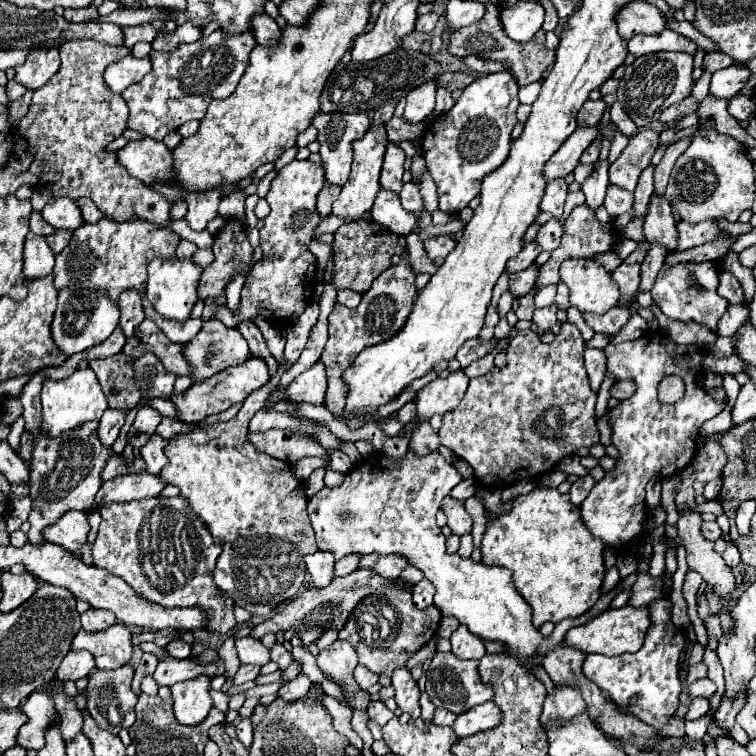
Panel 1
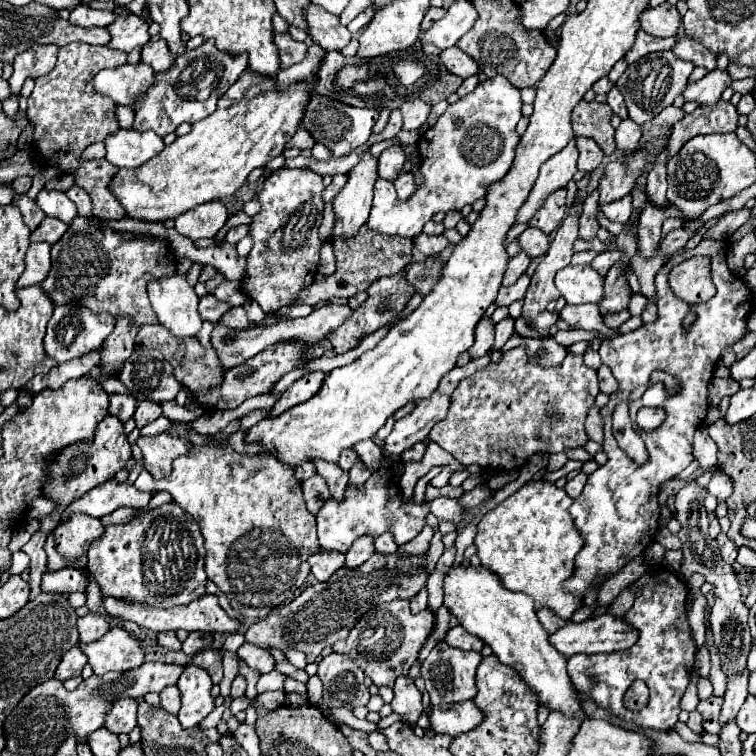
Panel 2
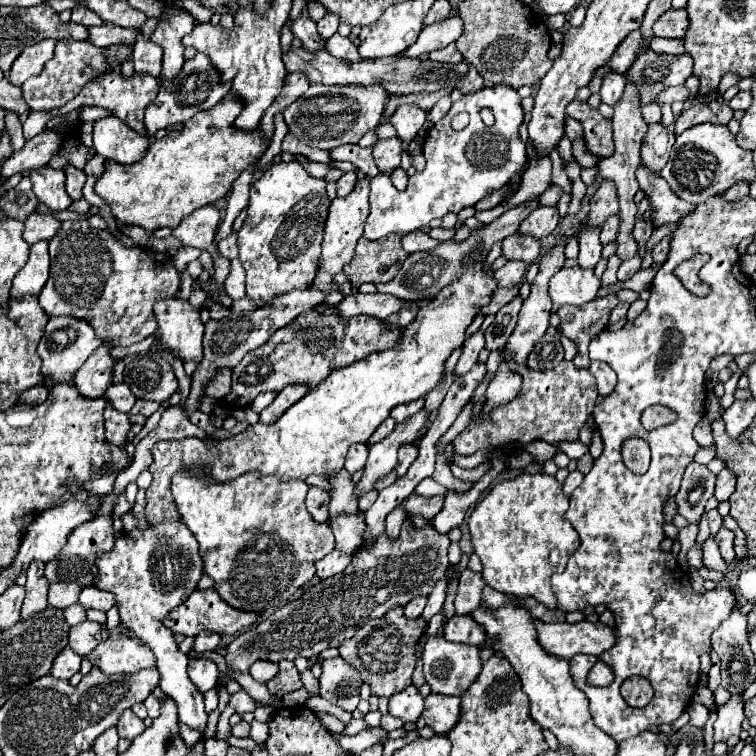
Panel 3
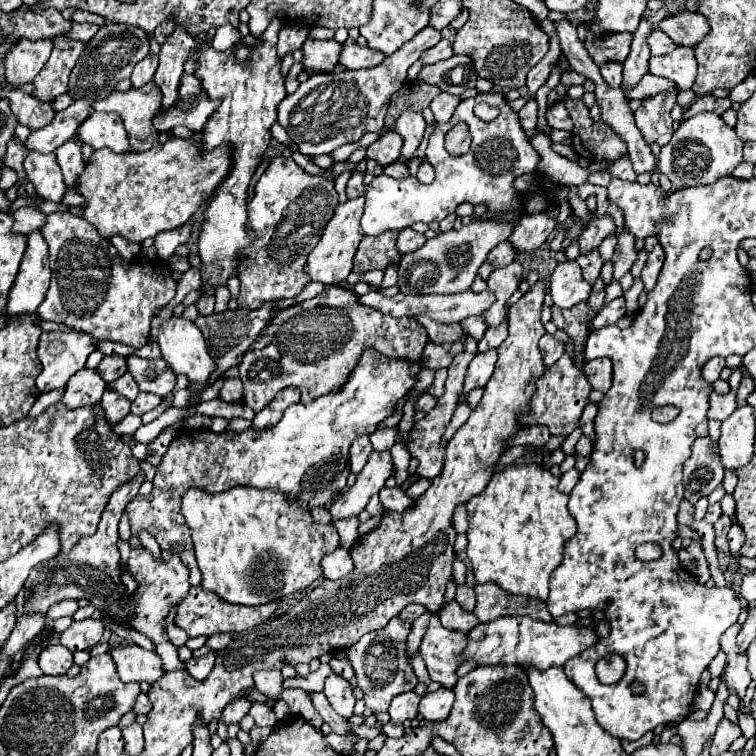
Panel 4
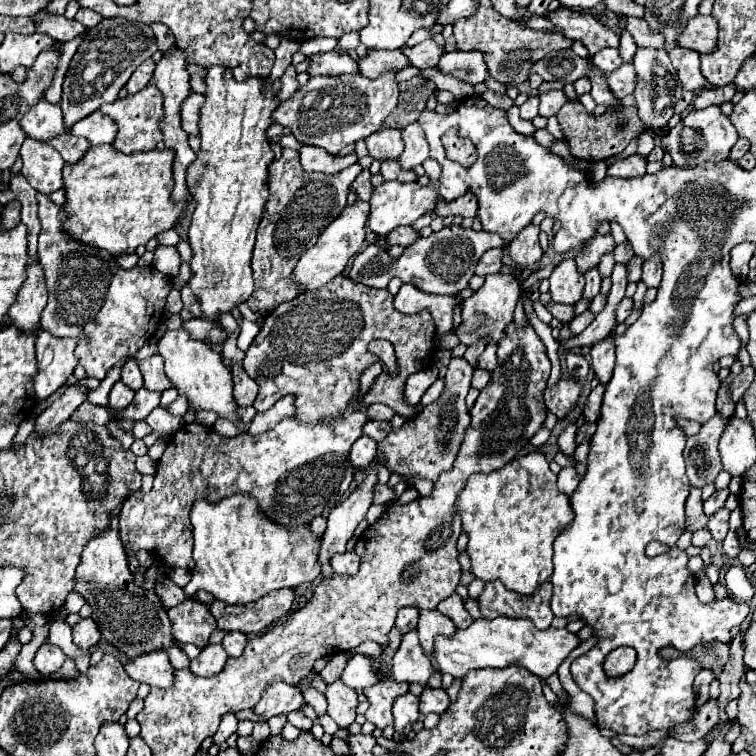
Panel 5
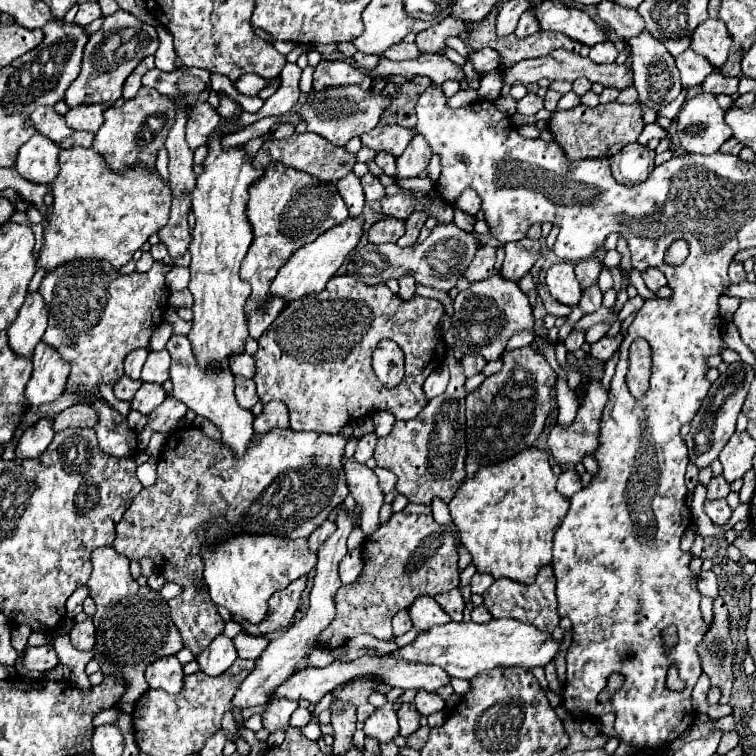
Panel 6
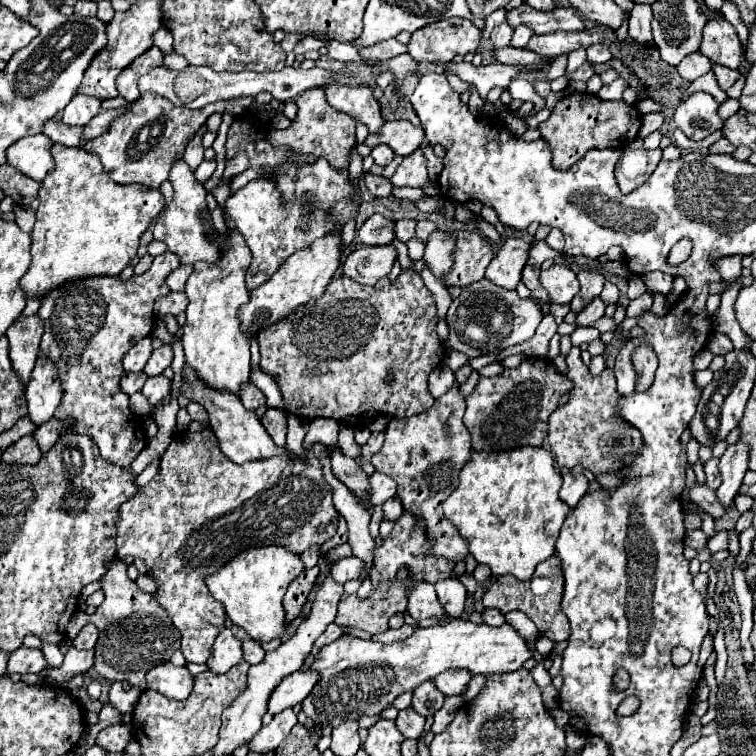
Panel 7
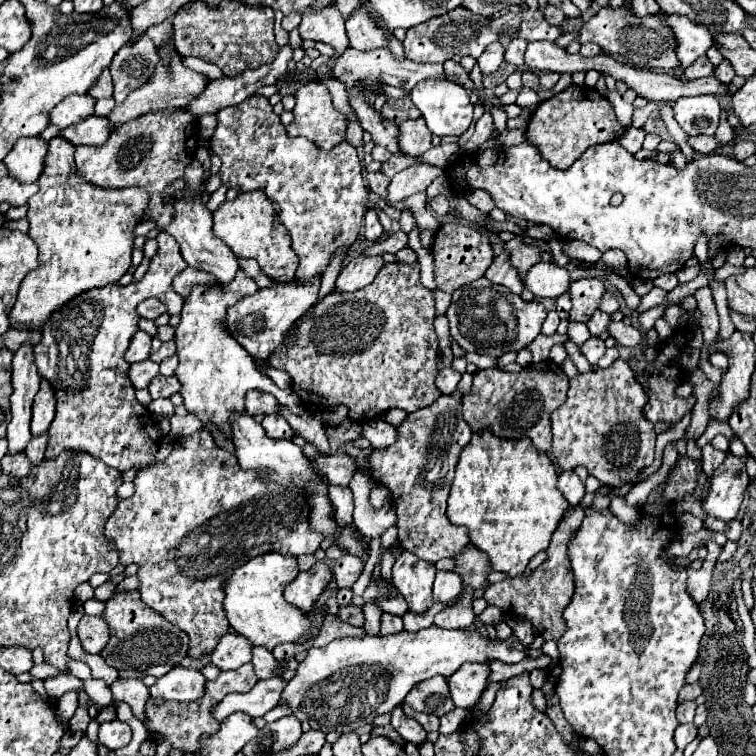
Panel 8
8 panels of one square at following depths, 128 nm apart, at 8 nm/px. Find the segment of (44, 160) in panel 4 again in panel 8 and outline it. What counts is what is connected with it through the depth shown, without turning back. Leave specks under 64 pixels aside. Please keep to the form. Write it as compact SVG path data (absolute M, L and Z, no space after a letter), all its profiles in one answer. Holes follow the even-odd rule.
M20 138L10 154L4 158L10 176L18 182L36 182L42 172L42 162L46 156L46 142L40 138Z

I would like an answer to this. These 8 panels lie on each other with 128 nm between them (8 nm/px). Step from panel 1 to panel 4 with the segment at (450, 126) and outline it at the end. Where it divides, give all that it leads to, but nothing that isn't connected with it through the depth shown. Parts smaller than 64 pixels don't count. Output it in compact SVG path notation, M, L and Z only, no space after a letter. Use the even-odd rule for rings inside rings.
M478 94L474 98L466 98L458 104L454 116L446 124L438 124L430 134L426 158L436 170L436 178L432 184L420 184L418 178L408 176L404 180L394 180L386 174L376 176L366 186L366 210L362 216L362 230L368 236L380 236L386 230L402 230L412 226L414 222L442 220L456 210L458 204L484 204L488 212L492 212L490 220L502 220L510 224L518 224L524 216L524 200L522 194L514 188L514 180L522 174L534 174L540 164L540 154L528 142L524 130L518 124L518 114L510 110L506 98L502 94ZM486 102L500 110L500 116L492 122L484 122L474 114L474 106ZM466 122L472 134L472 146L464 156L450 156L444 150L444 134L450 126Z

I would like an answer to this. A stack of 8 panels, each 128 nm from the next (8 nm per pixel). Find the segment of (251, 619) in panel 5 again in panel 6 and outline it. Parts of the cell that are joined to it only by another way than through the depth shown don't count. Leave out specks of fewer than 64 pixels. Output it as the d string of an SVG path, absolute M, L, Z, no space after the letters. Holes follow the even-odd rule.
M306 576L294 580L294 584L288 584L284 590L278 590L274 592L274 596L270 598L270 614L268 618L254 626L254 624L246 624L244 620L240 618L234 618L236 622L240 622L244 626L244 630L252 636L256 634L270 634L270 632L276 632L276 630L282 630L282 628L288 628L290 626L290 620L294 616L294 612L298 610L298 602L300 602L300 594L304 592L306 588Z

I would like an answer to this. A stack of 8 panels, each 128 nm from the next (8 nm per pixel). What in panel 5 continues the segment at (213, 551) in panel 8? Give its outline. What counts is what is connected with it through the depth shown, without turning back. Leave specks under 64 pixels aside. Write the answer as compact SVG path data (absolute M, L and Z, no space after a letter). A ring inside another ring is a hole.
M362 406L362 408L348 408L340 418L328 420L326 424L300 424L294 418L284 418L282 422L276 424L276 428L260 436L242 432L234 438L224 438L216 434L212 426L204 426L198 422L182 424L180 430L168 440L162 458L156 462L156 478L152 490L148 494L134 492L126 498L118 514L120 540L126 546L130 546L132 554L136 554L138 550L146 550L158 562L192 570L196 564L192 558L190 508L200 498L208 502L218 502L232 494L248 494L256 498L258 508L264 512L264 516L274 520L276 524L282 524L286 528L308 526L310 520L314 520L314 516L324 514L330 502L334 506L336 498L348 494L354 476L354 466L350 464L350 446L356 442L356 438L362 436L362 426L366 420L368 420L366 406ZM192 598L168 610L172 632L178 642L190 642L196 648L206 648L212 632L218 628L214 616L210 616L210 608Z

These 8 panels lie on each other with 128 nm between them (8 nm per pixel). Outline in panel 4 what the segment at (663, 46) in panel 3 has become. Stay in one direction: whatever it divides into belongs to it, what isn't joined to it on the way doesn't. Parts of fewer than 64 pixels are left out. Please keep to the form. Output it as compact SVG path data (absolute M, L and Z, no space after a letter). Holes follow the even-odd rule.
M654 28L654 32L650 32L650 36L646 38L648 46L650 46L650 52L652 56L658 56L658 54L666 54L666 52L672 52L676 48L676 44L660 30L660 28Z

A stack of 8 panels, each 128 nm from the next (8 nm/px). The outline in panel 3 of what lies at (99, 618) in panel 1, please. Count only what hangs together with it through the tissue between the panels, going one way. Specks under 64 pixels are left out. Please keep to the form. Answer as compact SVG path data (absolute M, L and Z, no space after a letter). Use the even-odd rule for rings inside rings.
M90 620L78 626L72 626L68 634L68 646L80 656L88 656L100 644L100 632L102 632L102 626Z

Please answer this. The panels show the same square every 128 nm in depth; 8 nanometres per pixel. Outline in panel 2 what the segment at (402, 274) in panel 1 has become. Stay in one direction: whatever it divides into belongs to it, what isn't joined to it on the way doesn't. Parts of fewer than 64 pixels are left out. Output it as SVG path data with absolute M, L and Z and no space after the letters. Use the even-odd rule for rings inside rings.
M396 274L396 276L390 276L390 278L378 278L368 288L368 300L360 308L356 308L354 314L340 328L336 328L334 332L330 332L328 340L334 346L334 352L336 354L344 354L350 348L358 346L364 334L370 334L370 332L374 332L374 330L390 324L402 312L402 308L412 298L412 294L414 294L414 288L410 288L410 284L404 280L402 274Z

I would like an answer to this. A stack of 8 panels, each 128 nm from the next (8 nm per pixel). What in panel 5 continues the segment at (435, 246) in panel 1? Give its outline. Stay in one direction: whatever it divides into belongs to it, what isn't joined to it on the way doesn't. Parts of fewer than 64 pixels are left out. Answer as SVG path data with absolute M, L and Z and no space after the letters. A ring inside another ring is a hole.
M394 228L394 232L390 232L390 236L386 236L386 246L394 246L394 244L410 246L418 238L420 238L420 234L414 232L412 228Z

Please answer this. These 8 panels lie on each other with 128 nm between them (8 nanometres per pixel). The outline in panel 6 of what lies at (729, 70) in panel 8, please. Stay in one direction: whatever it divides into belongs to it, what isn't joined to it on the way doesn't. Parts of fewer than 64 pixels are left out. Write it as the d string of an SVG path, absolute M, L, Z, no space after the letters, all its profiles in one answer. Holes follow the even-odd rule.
M714 68L712 74L702 82L702 92L710 92L710 94L734 94L736 90L738 90L738 78L722 76L718 68Z

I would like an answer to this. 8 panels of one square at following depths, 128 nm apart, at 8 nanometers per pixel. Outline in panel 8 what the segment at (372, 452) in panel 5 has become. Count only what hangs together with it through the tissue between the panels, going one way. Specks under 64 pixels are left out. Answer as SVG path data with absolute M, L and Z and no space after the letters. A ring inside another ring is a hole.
M382 418L368 420L368 422L362 426L362 436L368 438L368 442L372 444L372 448L376 448L376 450L394 444L396 434L398 434L396 426L384 422Z

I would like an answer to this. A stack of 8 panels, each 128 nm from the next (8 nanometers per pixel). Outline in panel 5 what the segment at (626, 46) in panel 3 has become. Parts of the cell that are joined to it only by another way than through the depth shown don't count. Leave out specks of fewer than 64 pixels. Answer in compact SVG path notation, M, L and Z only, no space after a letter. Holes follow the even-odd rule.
M558 8L554 12L548 12L546 18L566 38L580 40L588 48L590 56L594 56L594 52L598 52L606 46L618 48L618 44L620 44L620 36L616 32L612 32L610 28L604 28L590 12Z

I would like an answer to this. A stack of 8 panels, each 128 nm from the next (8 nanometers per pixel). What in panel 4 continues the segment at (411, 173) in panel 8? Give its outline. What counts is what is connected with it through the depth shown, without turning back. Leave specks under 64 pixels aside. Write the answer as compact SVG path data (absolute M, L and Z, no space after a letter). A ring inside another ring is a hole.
M412 110L402 112L402 116L398 118L398 122L394 126L394 132L398 132L404 138L404 146L402 146L404 160L412 160L416 156L424 130L426 130L426 122L420 112L412 112Z

